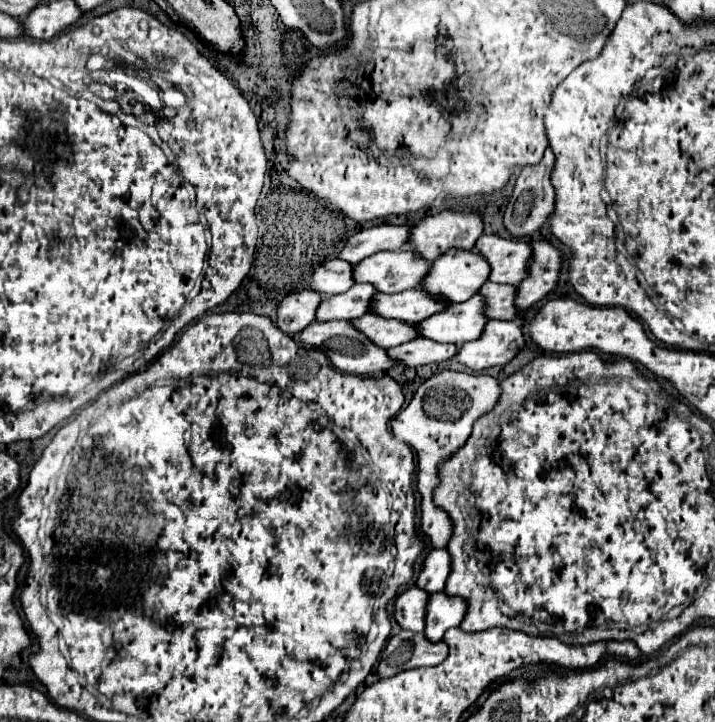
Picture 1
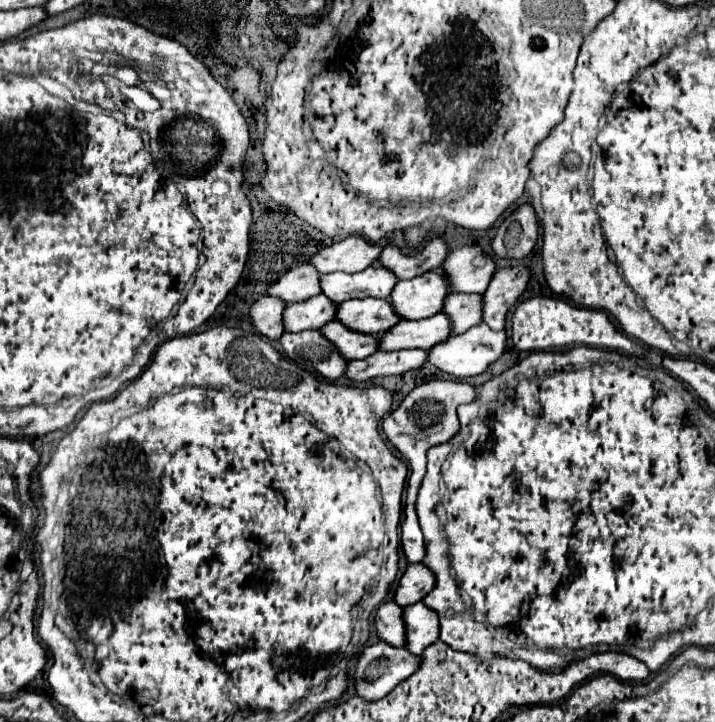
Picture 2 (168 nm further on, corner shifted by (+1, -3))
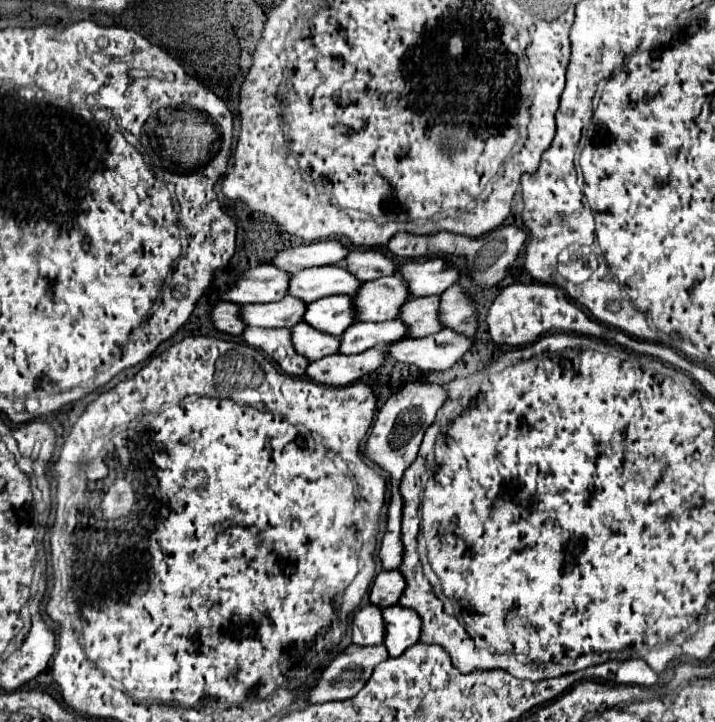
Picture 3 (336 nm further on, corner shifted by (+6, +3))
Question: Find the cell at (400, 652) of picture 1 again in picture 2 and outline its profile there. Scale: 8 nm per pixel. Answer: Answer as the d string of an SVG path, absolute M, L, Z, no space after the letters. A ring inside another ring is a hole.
M384 642L362 650L354 670L356 696L364 700L380 700L398 682L416 672L420 660L406 648L394 648Z

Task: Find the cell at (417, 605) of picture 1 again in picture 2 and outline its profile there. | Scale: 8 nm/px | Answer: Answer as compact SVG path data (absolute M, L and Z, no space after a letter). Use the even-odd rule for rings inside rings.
M392 600L380 604L374 618L376 634L382 642L390 646L402 646L406 642L406 628L402 622L402 608Z

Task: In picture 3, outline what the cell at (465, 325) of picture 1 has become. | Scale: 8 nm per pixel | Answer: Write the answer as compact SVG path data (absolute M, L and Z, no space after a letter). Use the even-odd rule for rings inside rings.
M389 320L389 322L355 322L345 330L341 336L341 354L361 354L373 346L391 346L393 342L399 342L407 338L409 326L401 320Z

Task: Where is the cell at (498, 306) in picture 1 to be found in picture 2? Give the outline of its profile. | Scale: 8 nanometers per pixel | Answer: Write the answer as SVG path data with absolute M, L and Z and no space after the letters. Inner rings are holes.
M452 292L442 304L442 314L450 316L450 332L462 334L482 320L482 296Z

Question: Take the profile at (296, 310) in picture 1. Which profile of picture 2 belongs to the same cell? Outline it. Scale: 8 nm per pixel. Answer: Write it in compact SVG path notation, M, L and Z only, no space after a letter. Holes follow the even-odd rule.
M258 298L248 310L248 318L260 336L278 340L284 334L284 326L282 326L284 308L286 308L286 304L282 300Z

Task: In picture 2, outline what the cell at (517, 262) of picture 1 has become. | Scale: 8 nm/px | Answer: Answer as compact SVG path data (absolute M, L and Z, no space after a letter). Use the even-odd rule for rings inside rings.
M462 246L446 256L442 274L452 292L482 294L494 276L494 266L494 260L480 246Z

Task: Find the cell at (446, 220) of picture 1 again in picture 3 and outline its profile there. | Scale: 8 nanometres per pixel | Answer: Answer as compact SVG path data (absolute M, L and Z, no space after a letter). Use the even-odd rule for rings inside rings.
M351 248L345 264L361 280L377 280L381 276L391 276L399 272L399 264L375 248Z

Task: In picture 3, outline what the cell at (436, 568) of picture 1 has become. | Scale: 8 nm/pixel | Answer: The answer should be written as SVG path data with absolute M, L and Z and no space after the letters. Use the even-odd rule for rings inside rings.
M397 568L395 570L385 570L385 572L375 576L369 600L375 606L387 608L387 606L393 606L393 604L399 602L403 590L405 590L405 578L403 578L401 570L397 570Z

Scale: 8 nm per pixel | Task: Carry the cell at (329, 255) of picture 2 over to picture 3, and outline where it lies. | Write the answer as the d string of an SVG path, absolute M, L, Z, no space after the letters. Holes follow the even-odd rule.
M319 240L307 246L287 248L285 252L277 254L273 264L289 274L295 274L305 268L325 266L325 264L339 264L347 258L349 248L341 240Z

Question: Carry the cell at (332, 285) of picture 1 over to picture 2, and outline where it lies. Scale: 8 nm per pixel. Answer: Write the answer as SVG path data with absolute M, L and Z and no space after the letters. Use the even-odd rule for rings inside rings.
M308 264L296 266L292 270L284 272L284 276L266 290L266 296L280 298L286 304L308 300L308 298L320 294L318 278L320 278L320 274L314 268L310 268Z

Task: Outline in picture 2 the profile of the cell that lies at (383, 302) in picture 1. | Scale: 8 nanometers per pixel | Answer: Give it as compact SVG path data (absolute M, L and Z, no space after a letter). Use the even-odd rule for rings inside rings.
M344 300L338 304L334 320L354 332L364 334L386 332L400 322L388 300Z

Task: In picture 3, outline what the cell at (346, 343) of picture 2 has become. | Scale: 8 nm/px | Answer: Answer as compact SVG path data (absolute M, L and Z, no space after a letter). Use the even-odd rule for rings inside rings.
M299 322L297 326L293 326L291 336L293 336L295 350L299 354L305 354L305 358L309 358L309 360L319 360L319 358L337 354L339 346L341 346L341 338L323 334L319 330L315 330L313 326L309 326L307 322Z

